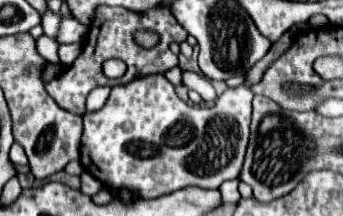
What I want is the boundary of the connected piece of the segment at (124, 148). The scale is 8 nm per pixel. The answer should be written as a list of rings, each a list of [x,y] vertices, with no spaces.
[[[285,32],[285,36],[281,36],[281,40],[277,40],[277,44],[271,46],[271,50],[265,54],[265,58],[261,58],[253,68],[249,68],[249,72],[245,74],[245,82],[237,88],[227,88],[215,102],[213,108],[199,108],[199,106],[189,106],[185,104],[177,94],[175,94],[175,86],[165,78],[165,76],[139,76],[137,80],[131,80],[129,84],[125,86],[115,86],[111,90],[111,96],[109,100],[105,102],[105,106],[97,112],[89,112],[83,116],[83,138],[81,138],[81,164],[83,164],[83,170],[89,172],[91,176],[95,176],[97,180],[101,180],[107,188],[111,190],[129,190],[133,194],[139,194],[141,198],[159,198],[163,194],[171,194],[175,190],[181,190],[181,188],[187,188],[187,186],[199,186],[199,188],[219,188],[225,180],[233,180],[239,176],[241,172],[241,166],[243,166],[243,158],[245,158],[245,150],[247,150],[247,144],[249,144],[249,124],[251,124],[251,100],[253,100],[253,92],[251,92],[251,86],[255,86],[261,78],[263,78],[263,72],[265,68],[269,68],[269,64],[273,64],[273,60],[277,60],[277,56],[281,56],[283,52],[287,52],[289,44],[293,42],[293,34],[291,32]]]

